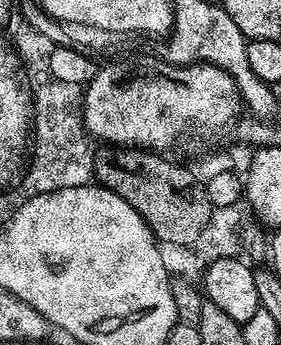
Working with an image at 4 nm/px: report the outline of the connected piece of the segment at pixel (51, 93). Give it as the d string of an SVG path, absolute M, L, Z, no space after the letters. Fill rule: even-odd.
M45 78L39 86L36 85L32 95L33 145L28 166L18 183L20 197L28 199L61 188L92 183L94 153L89 148L90 141L83 129L81 105L84 100L84 89L77 84Z

